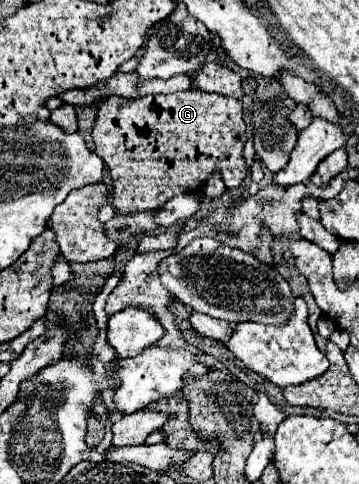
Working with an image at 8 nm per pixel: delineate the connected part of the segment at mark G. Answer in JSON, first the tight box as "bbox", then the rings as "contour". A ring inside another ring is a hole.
{"bbox":[92,89,246,215],"contour":[[[188,89],[188,91],[180,91],[180,93],[172,93],[172,95],[144,95],[138,99],[126,99],[126,97],[108,97],[104,103],[98,105],[98,117],[96,117],[96,125],[92,131],[92,139],[94,139],[94,153],[98,153],[98,157],[104,159],[104,163],[110,167],[110,177],[112,177],[112,205],[120,215],[134,215],[134,213],[142,213],[142,211],[152,211],[158,209],[160,205],[164,205],[168,199],[180,195],[180,193],[194,193],[198,189],[204,187],[206,179],[214,173],[218,173],[224,181],[224,185],[228,189],[236,189],[244,177],[246,177],[246,163],[242,157],[242,149],[246,143],[246,125],[242,119],[242,101],[238,99],[228,99],[228,97],[218,97],[218,95],[210,95],[198,89]]]}

